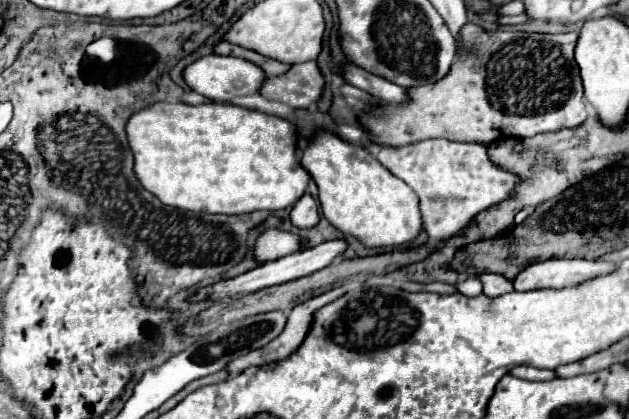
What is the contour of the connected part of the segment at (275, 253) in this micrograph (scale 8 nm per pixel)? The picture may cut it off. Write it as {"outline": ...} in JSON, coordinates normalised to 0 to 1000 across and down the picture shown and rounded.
{"outline":[[[423,547],[417,561],[410,561],[404,580],[404,618],[410,628],[426,628],[474,604],[486,589],[490,589],[490,570],[474,556],[461,556],[448,547]]]}

